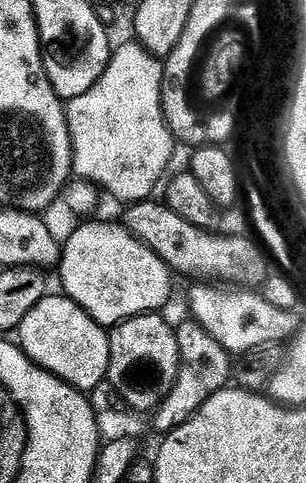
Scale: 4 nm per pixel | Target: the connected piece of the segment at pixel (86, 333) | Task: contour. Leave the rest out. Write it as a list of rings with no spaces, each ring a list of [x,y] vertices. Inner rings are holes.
[[[47,296],[24,316],[16,331],[22,351],[35,366],[42,366],[49,374],[67,382],[75,390],[91,392],[107,381],[110,359],[110,335],[82,306],[65,296]]]

